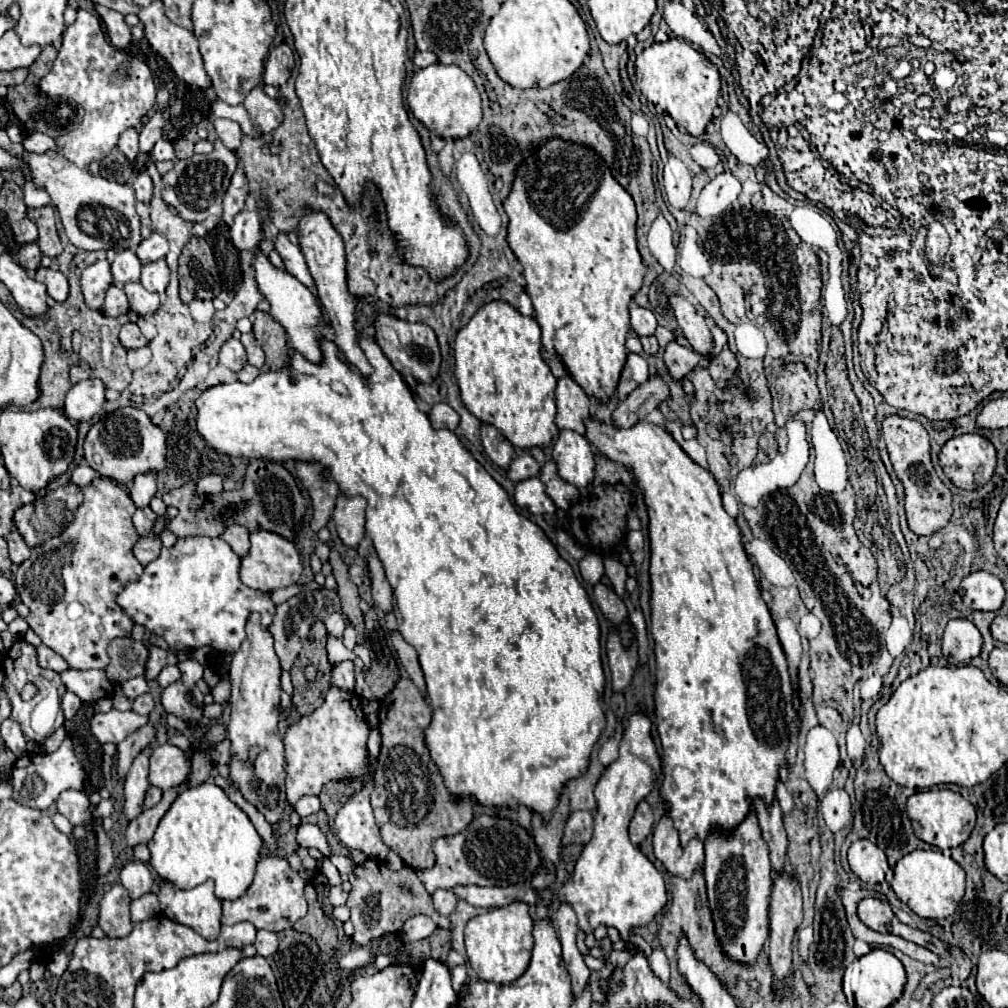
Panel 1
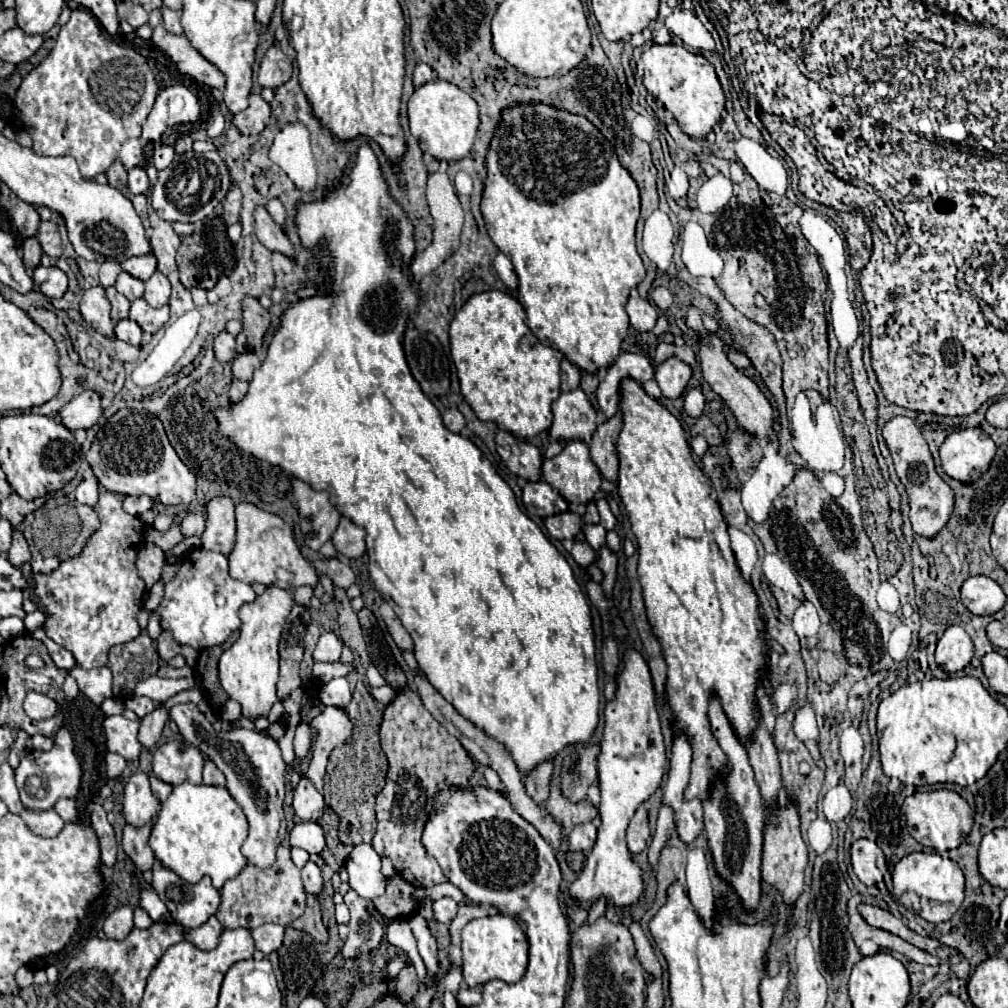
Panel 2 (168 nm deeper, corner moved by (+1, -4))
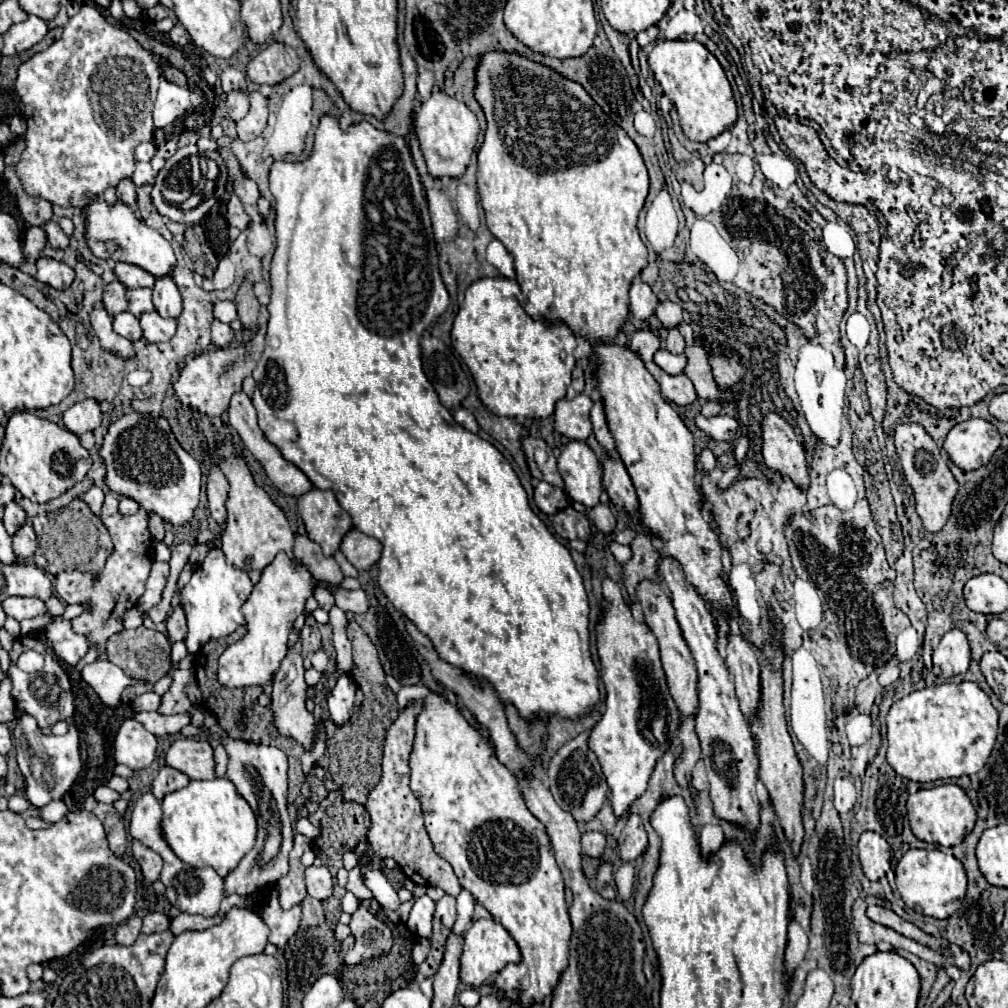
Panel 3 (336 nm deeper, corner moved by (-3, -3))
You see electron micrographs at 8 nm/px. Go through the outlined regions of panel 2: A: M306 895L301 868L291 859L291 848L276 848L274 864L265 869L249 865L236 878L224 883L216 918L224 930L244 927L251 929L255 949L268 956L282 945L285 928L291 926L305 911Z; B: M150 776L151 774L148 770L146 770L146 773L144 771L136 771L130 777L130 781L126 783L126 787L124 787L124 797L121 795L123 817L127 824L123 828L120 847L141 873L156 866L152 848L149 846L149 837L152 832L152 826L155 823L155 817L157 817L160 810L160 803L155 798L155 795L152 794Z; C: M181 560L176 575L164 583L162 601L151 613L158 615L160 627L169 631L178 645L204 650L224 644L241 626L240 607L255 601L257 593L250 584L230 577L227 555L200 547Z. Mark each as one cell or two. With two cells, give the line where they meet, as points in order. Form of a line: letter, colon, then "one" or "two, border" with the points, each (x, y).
A: two, border (285, 927), (275, 922), (266, 922), (251, 930)
B: two, border (154, 820), (150, 819), (141, 826), (127, 824)
C: one

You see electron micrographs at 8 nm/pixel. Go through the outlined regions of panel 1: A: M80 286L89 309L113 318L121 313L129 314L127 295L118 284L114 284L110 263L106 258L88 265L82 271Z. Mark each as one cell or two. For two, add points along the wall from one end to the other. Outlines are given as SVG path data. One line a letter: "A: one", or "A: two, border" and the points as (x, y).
A: two, border (113, 284), (105, 291), (101, 307), (102, 311)

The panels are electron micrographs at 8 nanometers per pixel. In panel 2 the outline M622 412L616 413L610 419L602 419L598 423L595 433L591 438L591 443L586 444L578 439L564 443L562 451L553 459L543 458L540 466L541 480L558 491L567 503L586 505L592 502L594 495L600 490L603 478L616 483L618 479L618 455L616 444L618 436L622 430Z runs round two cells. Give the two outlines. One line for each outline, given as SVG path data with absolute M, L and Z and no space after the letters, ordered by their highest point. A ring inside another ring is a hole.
M622 412L616 413L610 419L602 419L589 444L590 458L596 464L601 476L612 483L616 483L618 479L619 461L616 444L622 424Z
M573 439L564 443L563 448L553 459L543 458L540 466L541 480L558 491L567 503L586 505L592 502L594 495L600 490L603 477L590 458L589 444Z

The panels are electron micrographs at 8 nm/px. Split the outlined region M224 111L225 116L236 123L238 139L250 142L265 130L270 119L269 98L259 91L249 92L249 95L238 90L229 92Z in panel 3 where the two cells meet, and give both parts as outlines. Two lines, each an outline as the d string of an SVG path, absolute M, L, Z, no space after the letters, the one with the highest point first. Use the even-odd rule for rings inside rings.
M236 90L229 92L227 97L226 105L223 109L224 111L228 110L228 113L225 112L225 116L236 123L246 116L250 108L248 95Z
M259 91L249 92L248 101L250 108L242 120L236 122L238 139L250 142L256 139L265 130L270 119L269 98L262 96Z

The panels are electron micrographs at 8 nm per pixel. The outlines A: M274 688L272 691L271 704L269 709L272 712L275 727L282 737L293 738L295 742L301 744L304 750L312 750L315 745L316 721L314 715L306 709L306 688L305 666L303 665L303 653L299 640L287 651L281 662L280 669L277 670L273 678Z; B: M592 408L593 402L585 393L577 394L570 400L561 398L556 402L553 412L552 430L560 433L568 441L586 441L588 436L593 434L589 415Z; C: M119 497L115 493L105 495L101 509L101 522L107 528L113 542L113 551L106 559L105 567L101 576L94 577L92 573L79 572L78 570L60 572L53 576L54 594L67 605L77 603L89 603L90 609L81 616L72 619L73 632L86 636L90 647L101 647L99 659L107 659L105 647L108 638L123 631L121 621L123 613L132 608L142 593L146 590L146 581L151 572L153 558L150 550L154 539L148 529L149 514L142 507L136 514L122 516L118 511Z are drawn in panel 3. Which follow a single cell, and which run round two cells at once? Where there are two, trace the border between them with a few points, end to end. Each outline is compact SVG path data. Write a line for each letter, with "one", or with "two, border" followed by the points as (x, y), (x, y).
A: one
B: one
C: one

